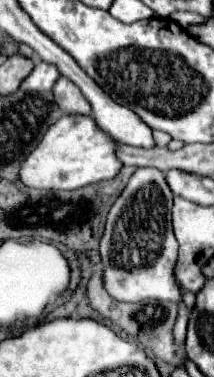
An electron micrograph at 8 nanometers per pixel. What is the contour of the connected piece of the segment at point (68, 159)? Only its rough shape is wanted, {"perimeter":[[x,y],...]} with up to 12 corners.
{"perimeter":[[64,115],[26,157],[34,189],[118,175],[118,143],[92,115]]}

